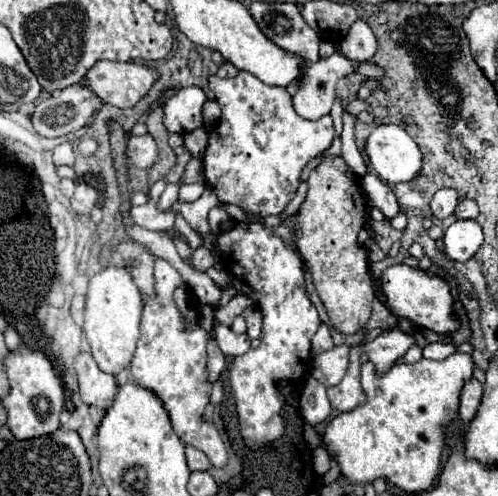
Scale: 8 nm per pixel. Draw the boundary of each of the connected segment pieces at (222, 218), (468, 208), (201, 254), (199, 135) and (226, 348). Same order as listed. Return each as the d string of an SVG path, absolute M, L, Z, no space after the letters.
M214 207L209 210L208 221L212 232L218 233L229 229L235 220L222 208Z
M461 200L457 210L455 210L455 216L461 218L461 220L467 220L467 218L475 220L477 214L479 214L479 206L477 206L475 200Z
M201 246L201 248L197 248L195 252L193 252L193 258L191 260L187 260L195 270L201 270L201 272L205 272L207 268L211 268L213 266L213 254L211 254L211 250L209 248L205 248L205 246Z
M197 128L193 132L187 132L183 138L185 138L185 148L191 152L191 156L201 157L207 146L207 130Z
M215 322L215 336L225 356L235 356L235 348L245 352L245 348L251 346L251 338L247 334L235 334L230 327L219 322Z

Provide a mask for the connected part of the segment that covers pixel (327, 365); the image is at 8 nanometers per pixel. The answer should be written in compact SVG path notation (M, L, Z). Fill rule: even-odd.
M341 344L327 352L321 352L313 358L311 374L315 380L319 380L323 386L335 386L345 376L349 364L349 346Z

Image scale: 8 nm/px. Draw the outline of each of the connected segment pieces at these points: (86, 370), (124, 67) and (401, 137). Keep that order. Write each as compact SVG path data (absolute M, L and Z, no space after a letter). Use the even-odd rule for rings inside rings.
M83 352L75 358L75 372L81 400L99 410L107 410L117 396L115 378L111 374L101 372L89 352Z
M99 60L89 68L87 76L79 84L89 88L105 104L131 108L147 94L155 80L155 70L147 66L135 62Z
M379 124L367 140L367 156L377 176L387 184L411 182L421 172L421 150L415 140L395 124Z

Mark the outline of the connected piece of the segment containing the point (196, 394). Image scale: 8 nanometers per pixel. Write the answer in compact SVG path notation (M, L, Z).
M165 260L155 262L157 294L144 303L141 338L137 342L137 350L131 360L131 374L139 386L159 396L163 408L169 414L175 434L185 444L191 444L201 452L205 452L213 466L223 468L228 461L227 449L221 442L217 428L201 420L201 414L209 404L209 382L207 382L207 368L205 368L207 362L205 346L209 334L201 326L195 326L193 330L185 330L185 320L171 298L173 290L181 284L183 284L181 274L169 262Z

